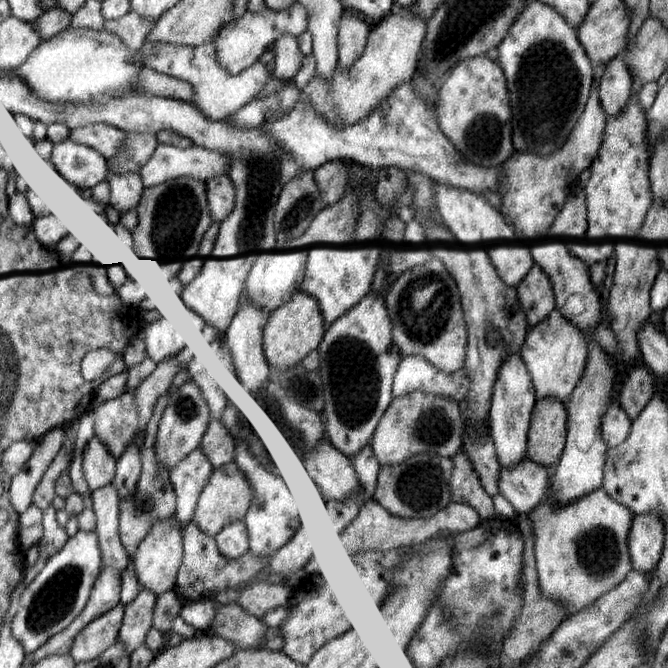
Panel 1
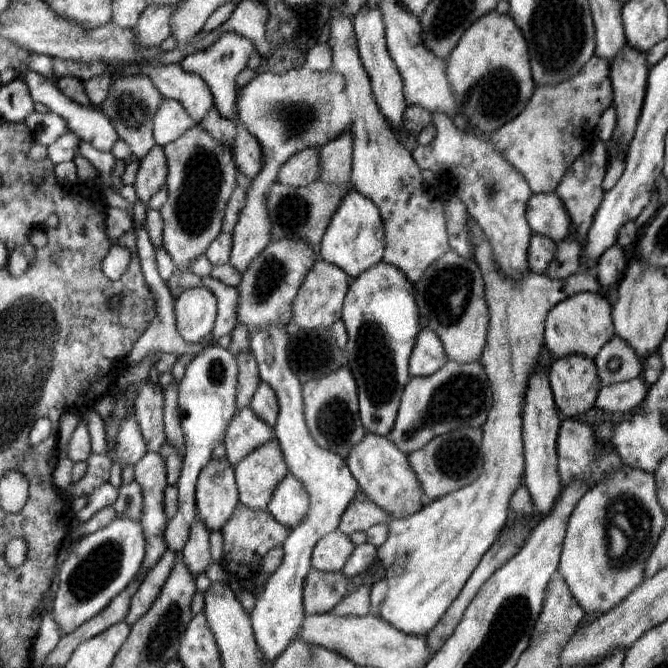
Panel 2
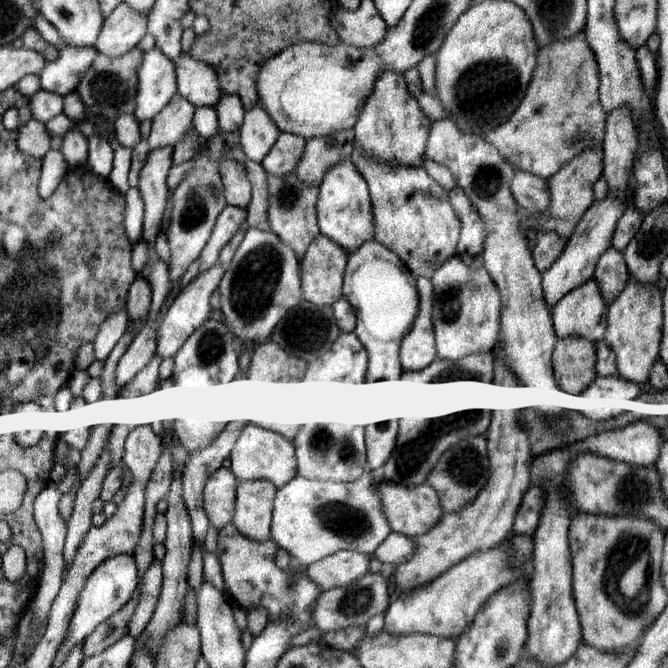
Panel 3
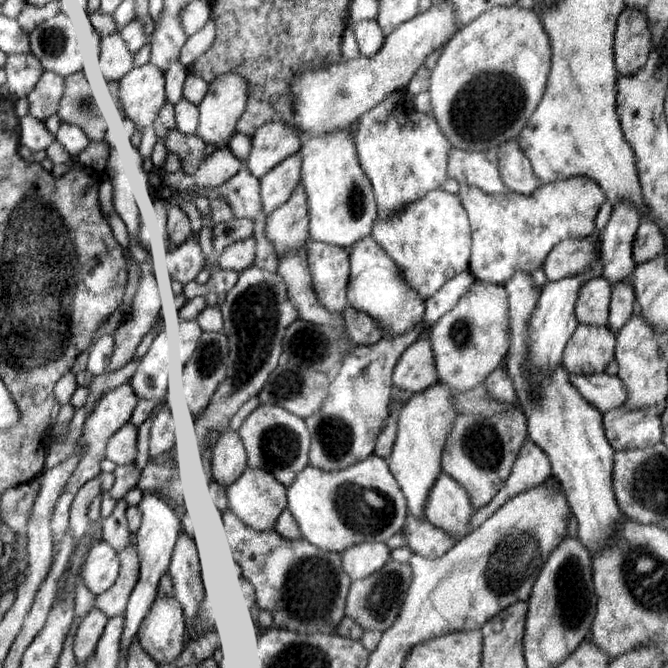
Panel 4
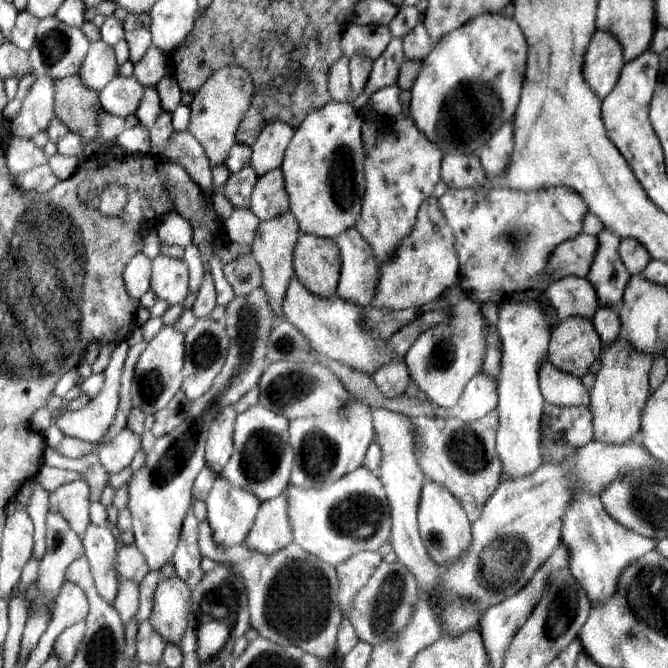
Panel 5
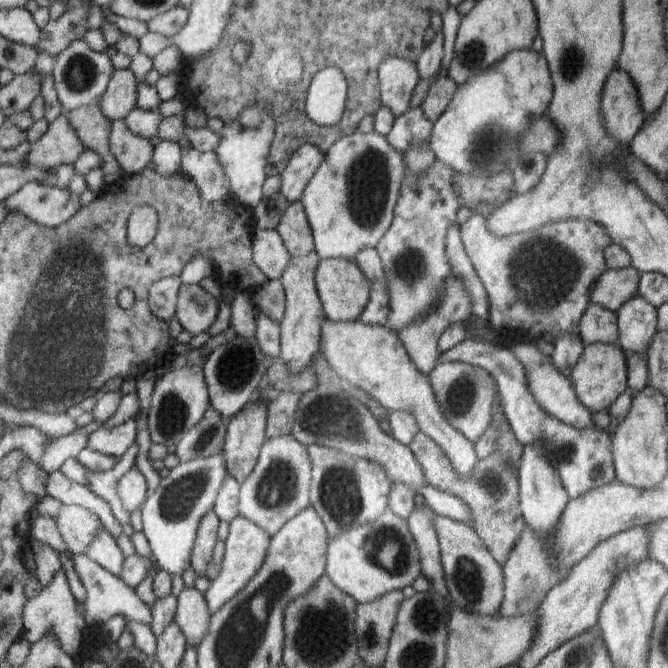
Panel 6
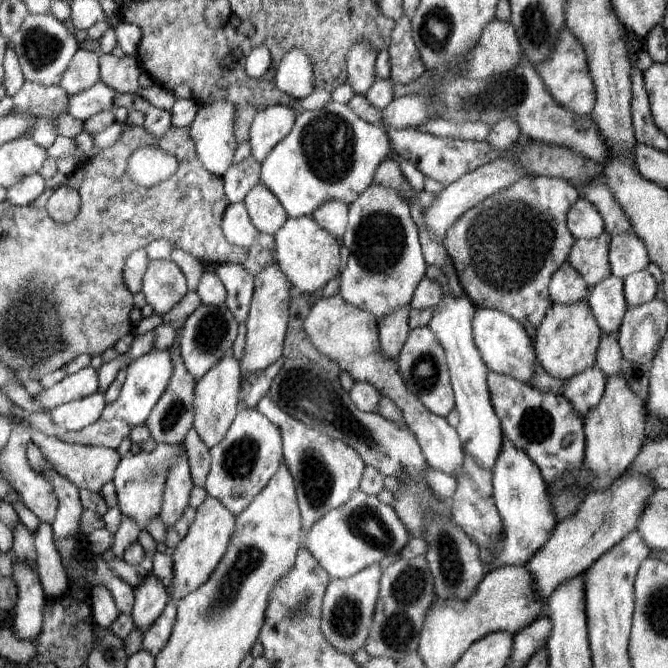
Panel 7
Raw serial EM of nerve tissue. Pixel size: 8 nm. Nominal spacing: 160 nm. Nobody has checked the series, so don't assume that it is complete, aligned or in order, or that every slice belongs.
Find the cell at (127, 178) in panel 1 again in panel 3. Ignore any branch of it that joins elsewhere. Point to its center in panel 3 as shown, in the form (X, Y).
(155, 190)

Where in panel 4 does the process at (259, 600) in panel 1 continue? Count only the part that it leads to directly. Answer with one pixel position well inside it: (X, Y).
(367, 559)

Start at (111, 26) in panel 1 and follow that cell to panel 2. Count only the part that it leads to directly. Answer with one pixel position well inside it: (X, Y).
(127, 9)

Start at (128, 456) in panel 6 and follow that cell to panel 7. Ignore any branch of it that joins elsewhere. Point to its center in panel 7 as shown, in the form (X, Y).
(147, 378)

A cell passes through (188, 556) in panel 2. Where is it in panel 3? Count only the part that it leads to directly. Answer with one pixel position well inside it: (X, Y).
(201, 464)

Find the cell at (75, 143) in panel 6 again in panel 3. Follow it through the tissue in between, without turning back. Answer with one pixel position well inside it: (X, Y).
(61, 78)

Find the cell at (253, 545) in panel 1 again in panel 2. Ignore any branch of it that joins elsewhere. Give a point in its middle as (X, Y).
(279, 612)

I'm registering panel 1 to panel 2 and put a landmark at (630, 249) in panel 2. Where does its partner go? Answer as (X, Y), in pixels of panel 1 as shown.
(611, 275)

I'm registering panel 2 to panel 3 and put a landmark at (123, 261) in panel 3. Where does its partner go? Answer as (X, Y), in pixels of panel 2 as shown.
(123, 276)

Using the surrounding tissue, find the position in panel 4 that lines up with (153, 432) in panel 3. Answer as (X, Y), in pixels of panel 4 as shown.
(147, 421)

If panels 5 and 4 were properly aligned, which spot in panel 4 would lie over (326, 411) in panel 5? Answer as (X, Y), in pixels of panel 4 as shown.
(337, 407)

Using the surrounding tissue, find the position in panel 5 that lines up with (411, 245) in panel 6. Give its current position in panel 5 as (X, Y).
(382, 215)

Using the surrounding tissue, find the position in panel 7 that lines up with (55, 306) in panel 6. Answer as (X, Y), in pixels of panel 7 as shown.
(27, 282)

